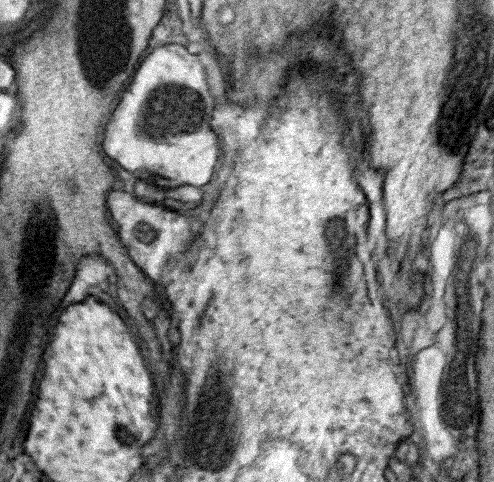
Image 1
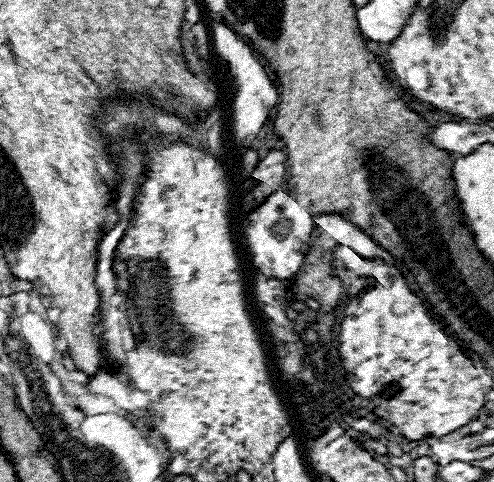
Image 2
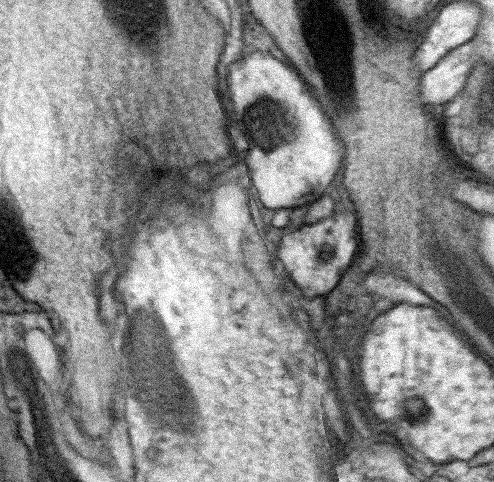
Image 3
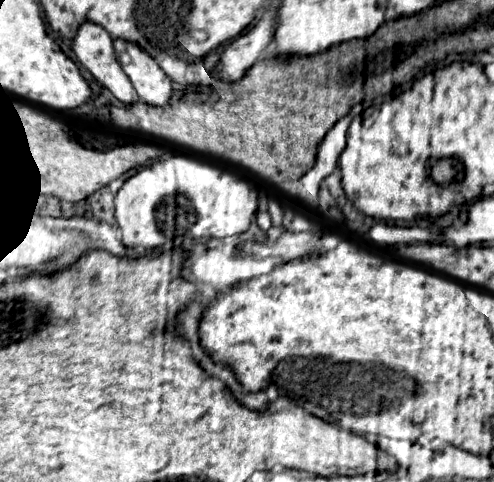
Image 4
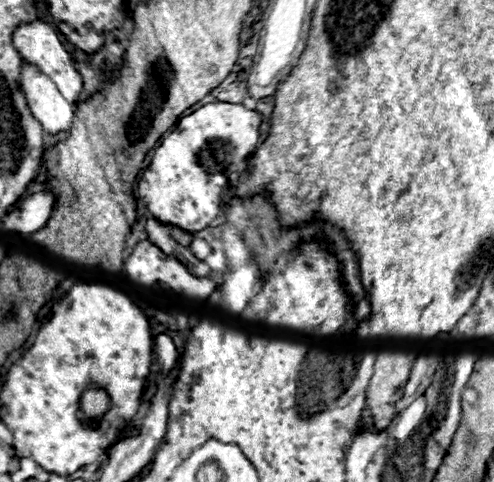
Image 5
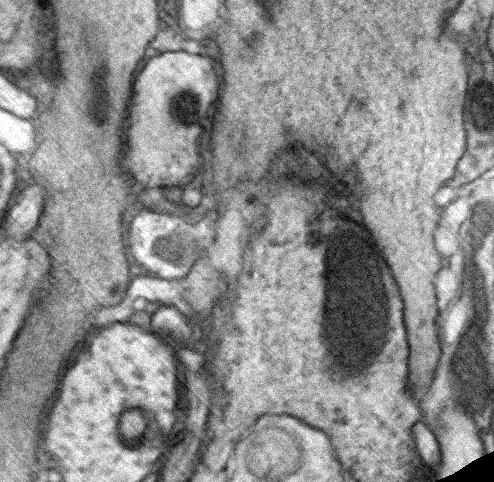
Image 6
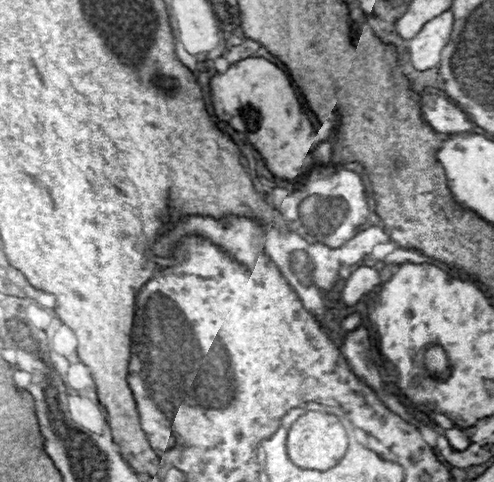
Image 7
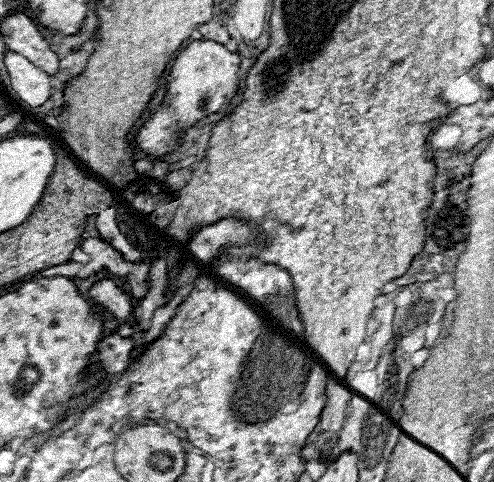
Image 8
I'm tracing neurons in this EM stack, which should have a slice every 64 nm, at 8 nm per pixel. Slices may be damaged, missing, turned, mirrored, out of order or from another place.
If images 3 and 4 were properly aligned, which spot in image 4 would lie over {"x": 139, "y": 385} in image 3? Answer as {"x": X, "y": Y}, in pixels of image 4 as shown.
{"x": 335, "y": 403}

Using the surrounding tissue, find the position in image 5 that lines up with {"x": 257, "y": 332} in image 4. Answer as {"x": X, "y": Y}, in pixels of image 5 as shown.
{"x": 313, "y": 294}

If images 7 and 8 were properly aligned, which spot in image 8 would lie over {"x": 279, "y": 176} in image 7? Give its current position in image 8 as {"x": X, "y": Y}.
{"x": 173, "y": 161}

